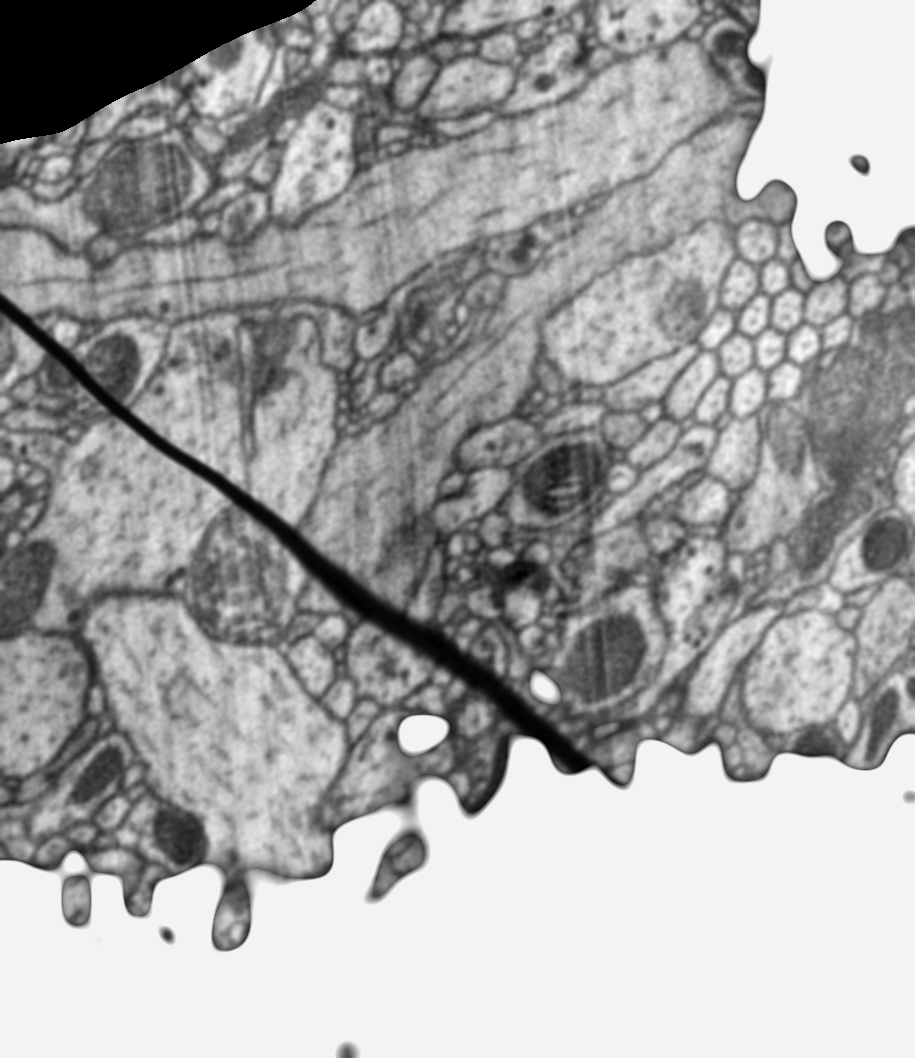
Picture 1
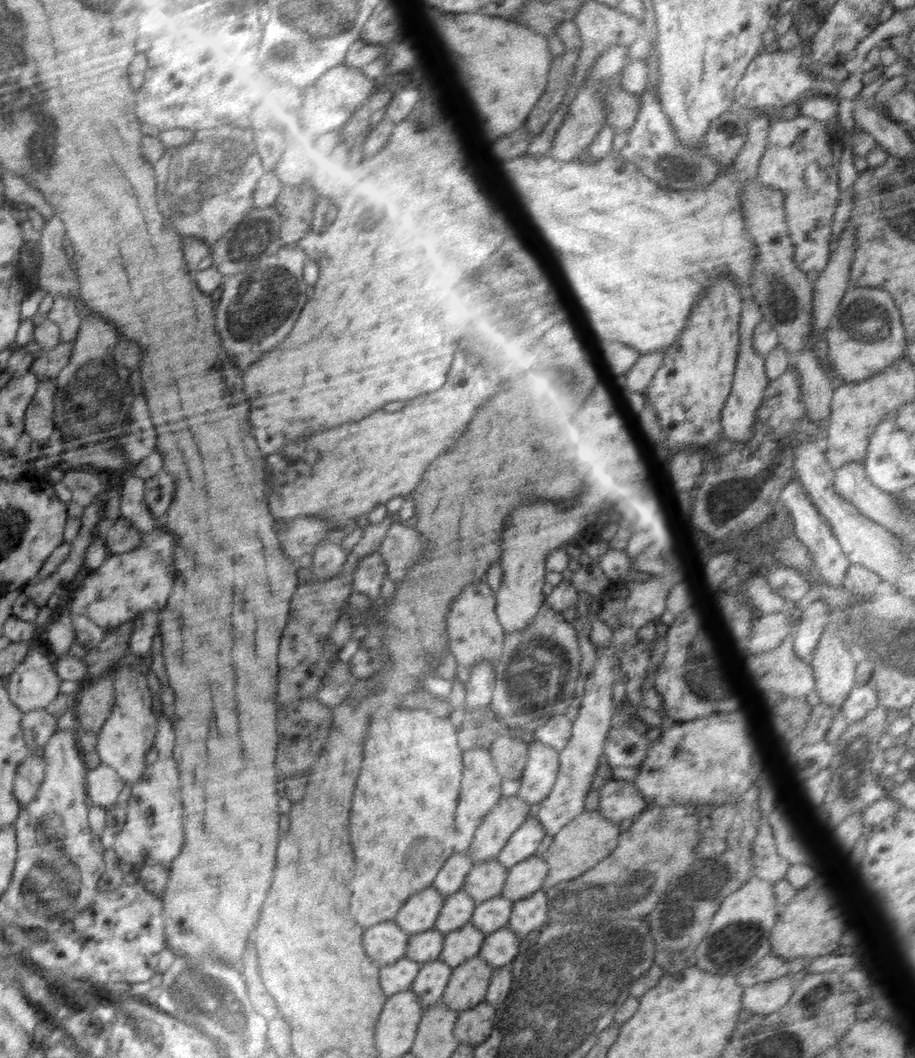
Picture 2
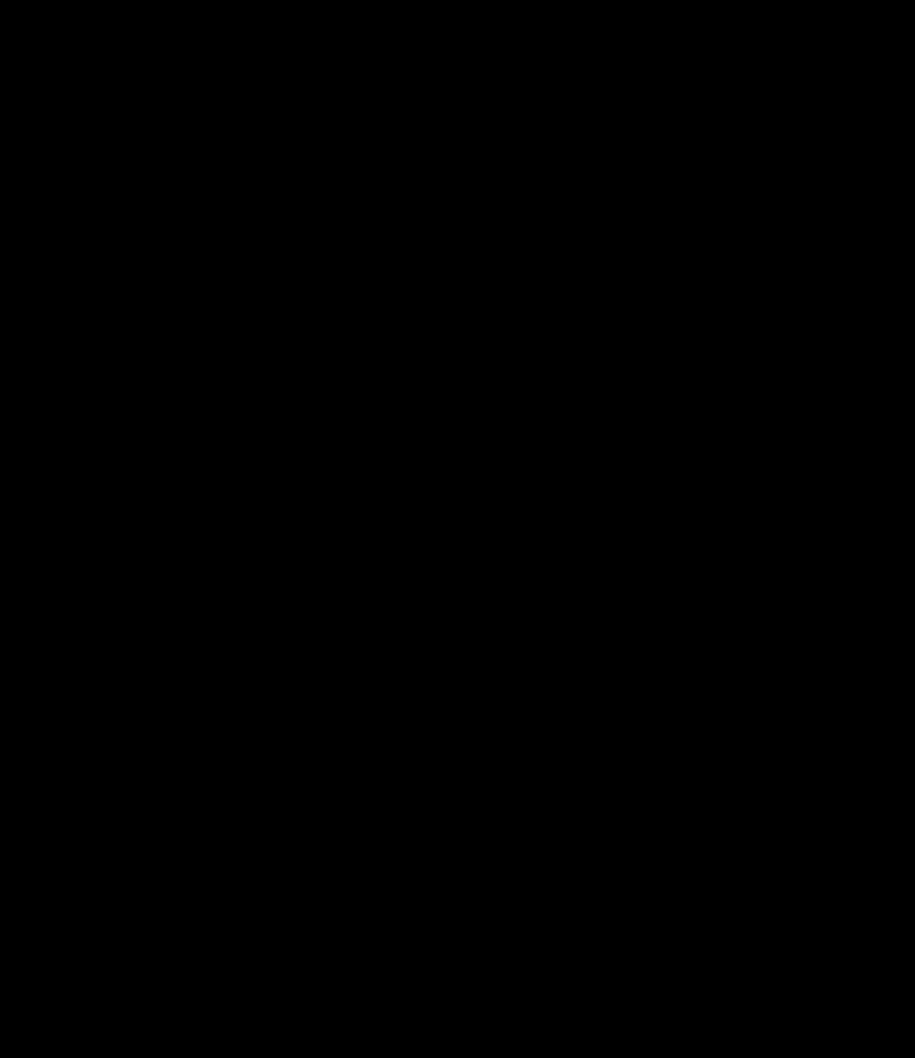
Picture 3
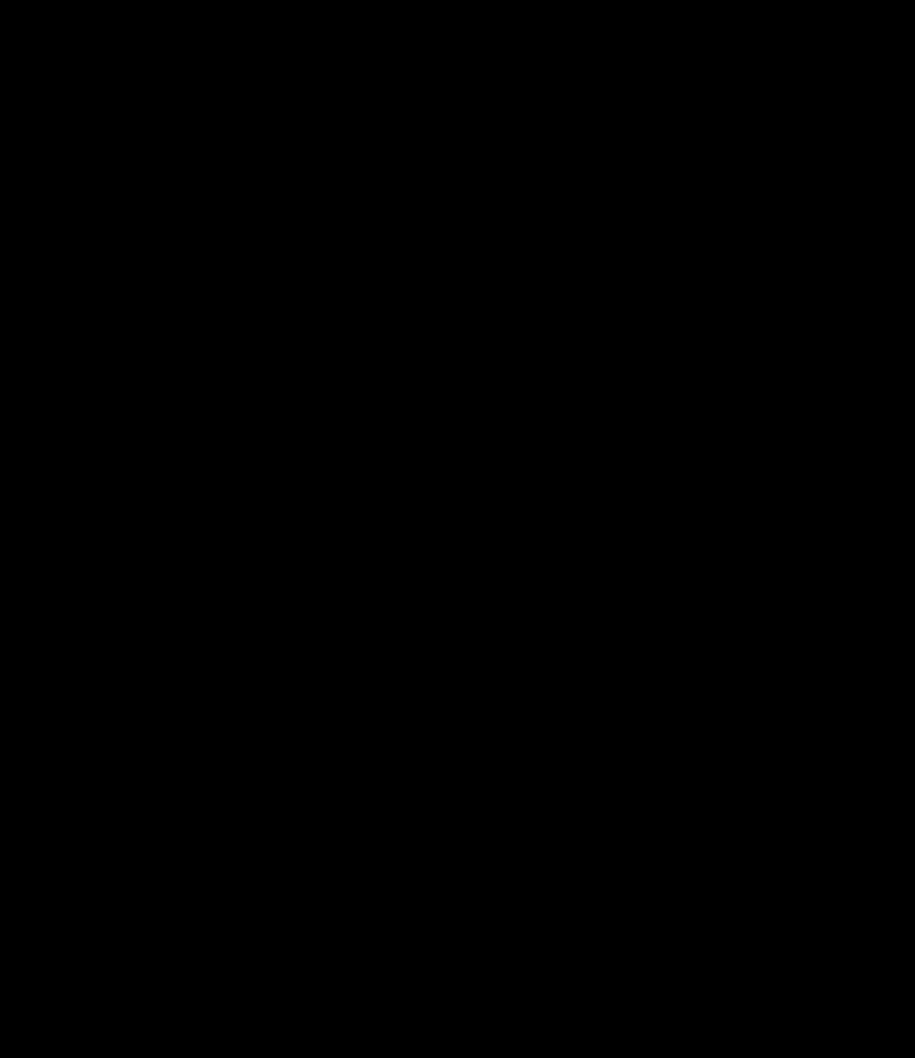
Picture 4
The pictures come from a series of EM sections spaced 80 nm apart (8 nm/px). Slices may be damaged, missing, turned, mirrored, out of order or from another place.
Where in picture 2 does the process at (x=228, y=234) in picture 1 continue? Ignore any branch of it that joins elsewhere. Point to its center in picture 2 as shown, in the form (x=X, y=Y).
(x=159, y=490)

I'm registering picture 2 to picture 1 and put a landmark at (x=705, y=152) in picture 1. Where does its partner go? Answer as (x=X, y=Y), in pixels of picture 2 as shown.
(x=281, y=934)

